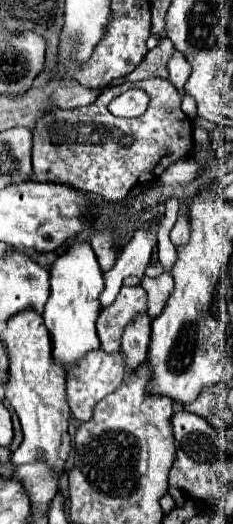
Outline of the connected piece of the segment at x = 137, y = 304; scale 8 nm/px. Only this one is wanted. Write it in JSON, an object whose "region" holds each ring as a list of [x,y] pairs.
{"region":[[[122,286],[116,300],[100,312],[98,336],[106,354],[118,354],[122,334],[140,314],[148,312],[148,294],[142,286]]]}

